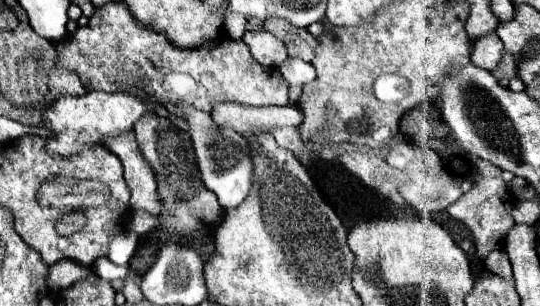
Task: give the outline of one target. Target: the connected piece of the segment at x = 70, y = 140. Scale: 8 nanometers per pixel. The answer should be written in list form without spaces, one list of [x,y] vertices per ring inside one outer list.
[[[88,90],[84,96],[78,96],[78,98],[64,96],[44,112],[44,118],[48,122],[46,128],[58,136],[58,138],[48,138],[46,146],[50,152],[60,156],[82,152],[86,146],[100,144],[104,136],[118,136],[126,130],[132,130],[134,122],[146,112],[150,112],[150,106],[146,106],[146,102],[122,92],[106,94],[98,90]]]

